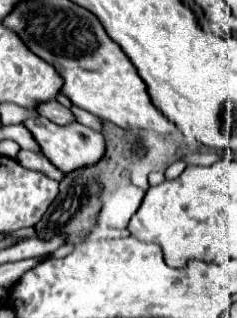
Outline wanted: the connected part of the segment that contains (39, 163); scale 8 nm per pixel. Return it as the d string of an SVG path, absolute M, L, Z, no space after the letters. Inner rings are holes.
M21 150L19 156L17 156L17 160L19 160L21 166L25 166L29 170L39 170L45 176L57 180L57 182L63 178L63 172L59 172L59 168L55 168L47 158L43 158L41 154L37 154L33 150Z

